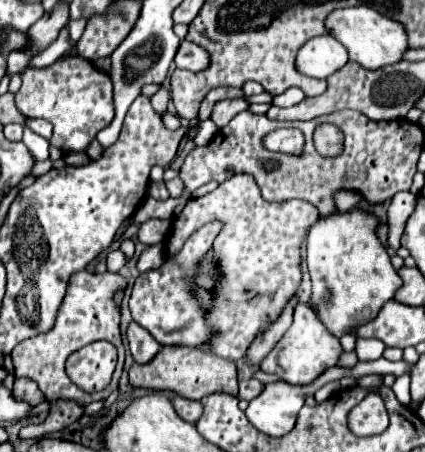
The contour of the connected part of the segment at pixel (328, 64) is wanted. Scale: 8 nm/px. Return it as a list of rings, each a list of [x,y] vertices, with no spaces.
[[[314,37],[310,39],[302,51],[298,53],[296,59],[296,67],[300,73],[308,75],[308,77],[316,77],[316,79],[326,79],[332,73],[336,73],[338,69],[342,69],[348,61],[348,51],[346,47],[328,37]]]

